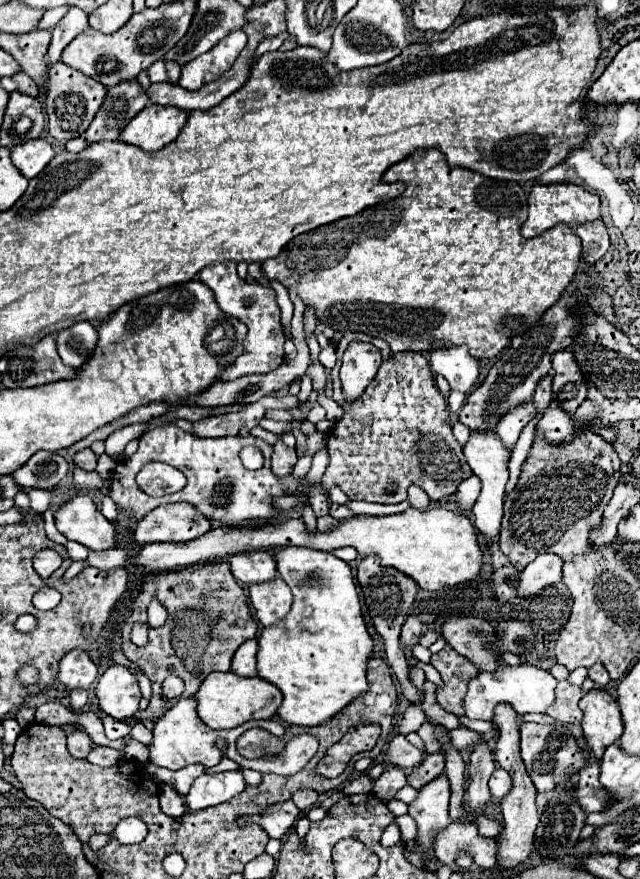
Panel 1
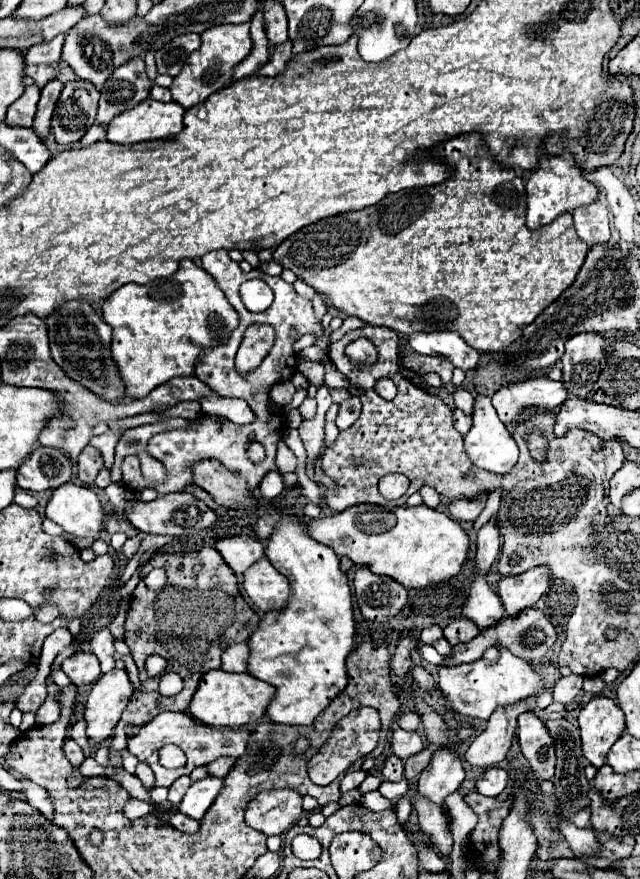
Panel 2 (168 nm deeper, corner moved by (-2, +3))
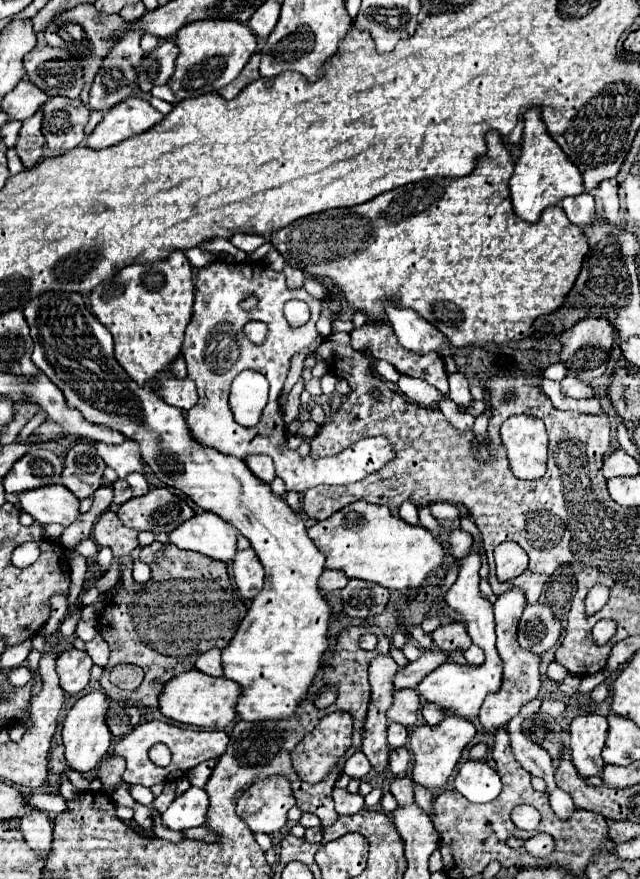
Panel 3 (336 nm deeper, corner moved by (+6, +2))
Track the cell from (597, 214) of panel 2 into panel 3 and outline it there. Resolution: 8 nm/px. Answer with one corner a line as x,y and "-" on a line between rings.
580,194
580,196
572,196
572,198
564,198
562,200
562,208
568,216
568,220
572,224
576,224
578,228
586,228
592,226
592,222
596,220
594,216
594,196
590,194

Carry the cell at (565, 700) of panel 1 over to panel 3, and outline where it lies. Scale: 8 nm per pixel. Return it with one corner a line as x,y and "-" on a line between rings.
568,674
568,676
564,678
564,682
560,684
560,690
562,690
564,694
574,694
574,692
578,690
578,686
580,686
580,676

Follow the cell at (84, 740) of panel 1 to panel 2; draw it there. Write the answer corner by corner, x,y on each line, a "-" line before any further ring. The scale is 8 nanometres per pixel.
68,739
64,743
64,755
72,767
80,767
80,763
84,761
84,753
82,753
80,745
76,745
76,741
72,741
72,739

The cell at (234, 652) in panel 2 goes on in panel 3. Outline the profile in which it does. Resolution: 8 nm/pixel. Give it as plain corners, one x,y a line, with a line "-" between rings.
212,648
206,654
200,654
200,658
196,660
196,670
210,674
210,676
222,676
222,650
220,648

